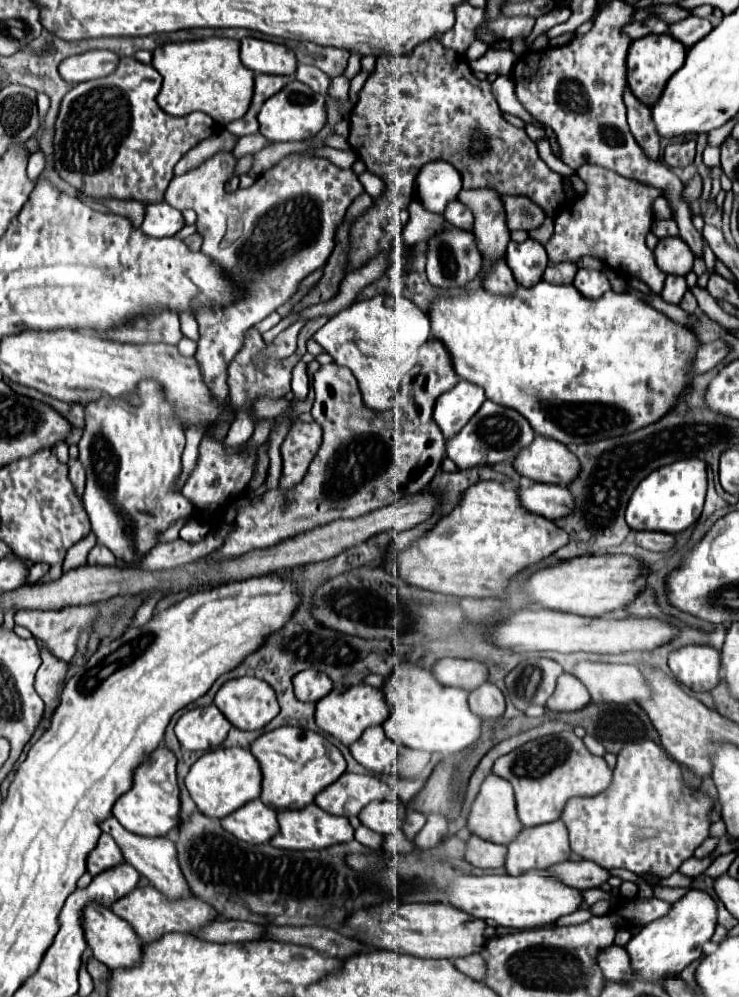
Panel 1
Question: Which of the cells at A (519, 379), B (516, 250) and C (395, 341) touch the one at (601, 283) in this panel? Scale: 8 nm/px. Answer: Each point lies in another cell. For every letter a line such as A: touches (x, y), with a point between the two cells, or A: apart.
A: touches (587, 297)
B: apart
C: apart

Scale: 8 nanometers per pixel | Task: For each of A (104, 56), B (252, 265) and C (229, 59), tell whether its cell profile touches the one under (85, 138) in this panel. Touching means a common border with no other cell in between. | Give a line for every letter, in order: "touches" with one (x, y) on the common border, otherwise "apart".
A: touches (99, 77)
B: touches (166, 188)
C: touches (169, 113)

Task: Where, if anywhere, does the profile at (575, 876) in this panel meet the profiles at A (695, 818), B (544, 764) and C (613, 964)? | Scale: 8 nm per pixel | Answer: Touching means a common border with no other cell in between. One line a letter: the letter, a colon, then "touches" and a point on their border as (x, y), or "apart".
A: touches (596, 863)
B: apart
C: apart

